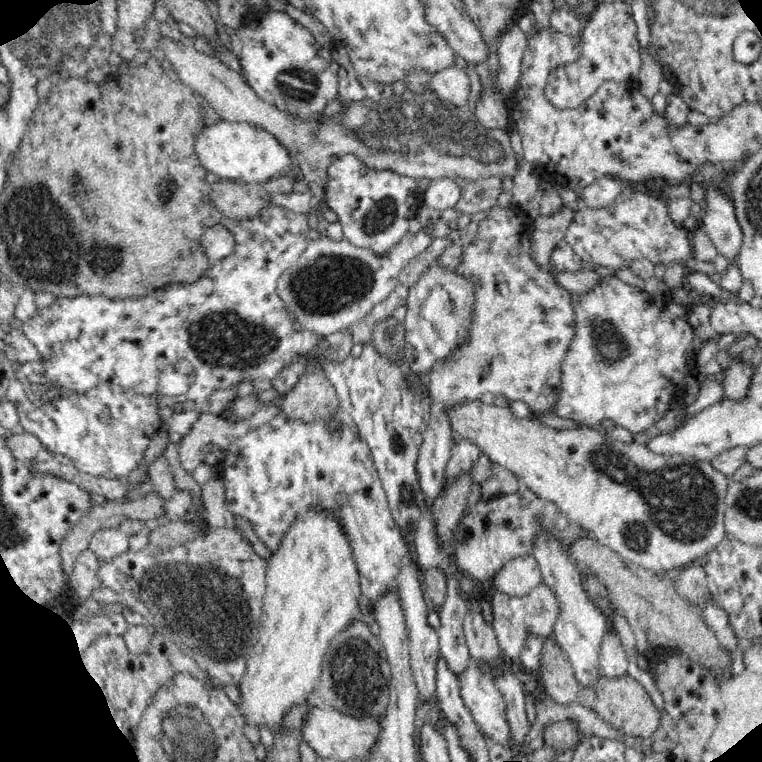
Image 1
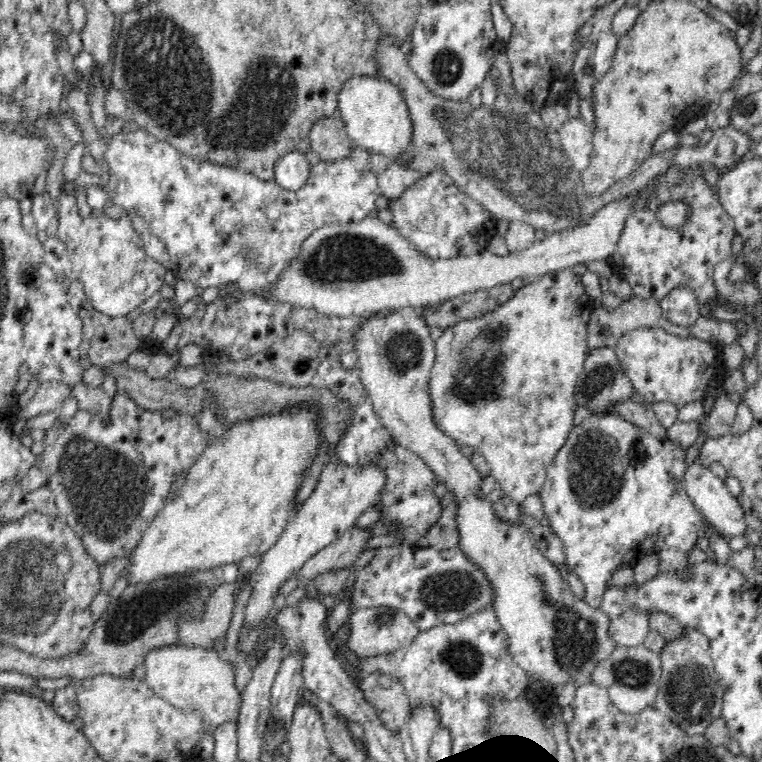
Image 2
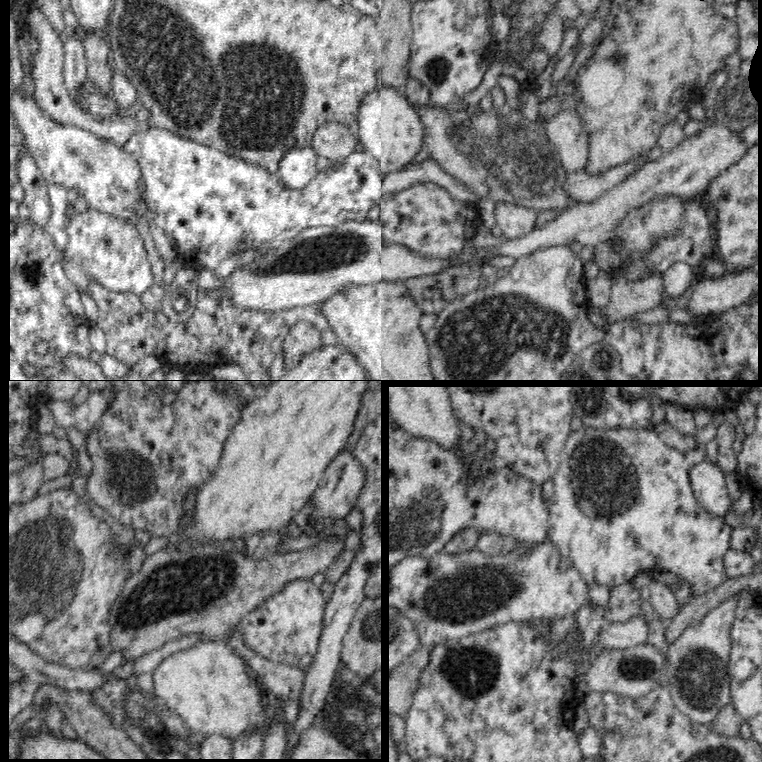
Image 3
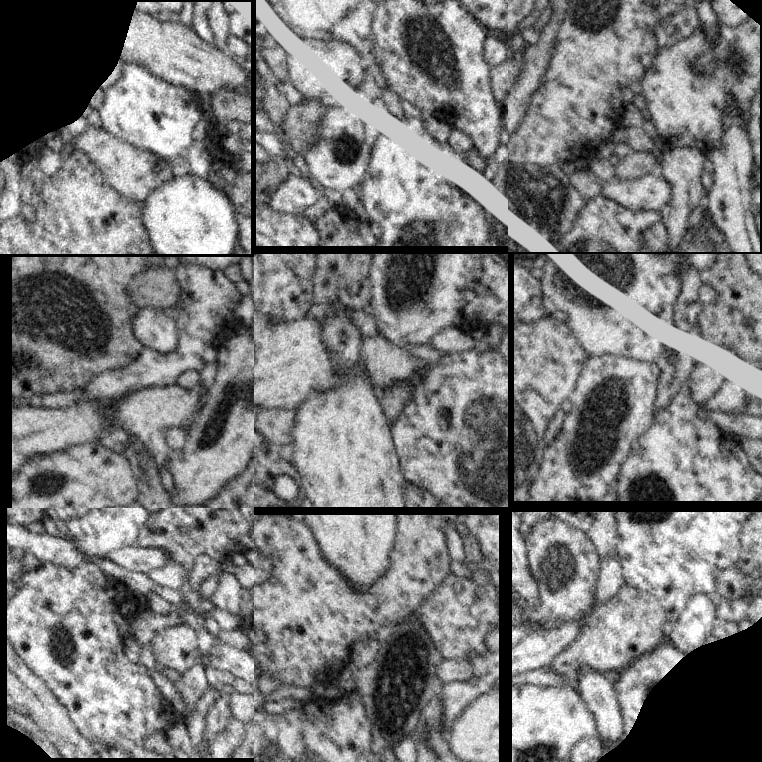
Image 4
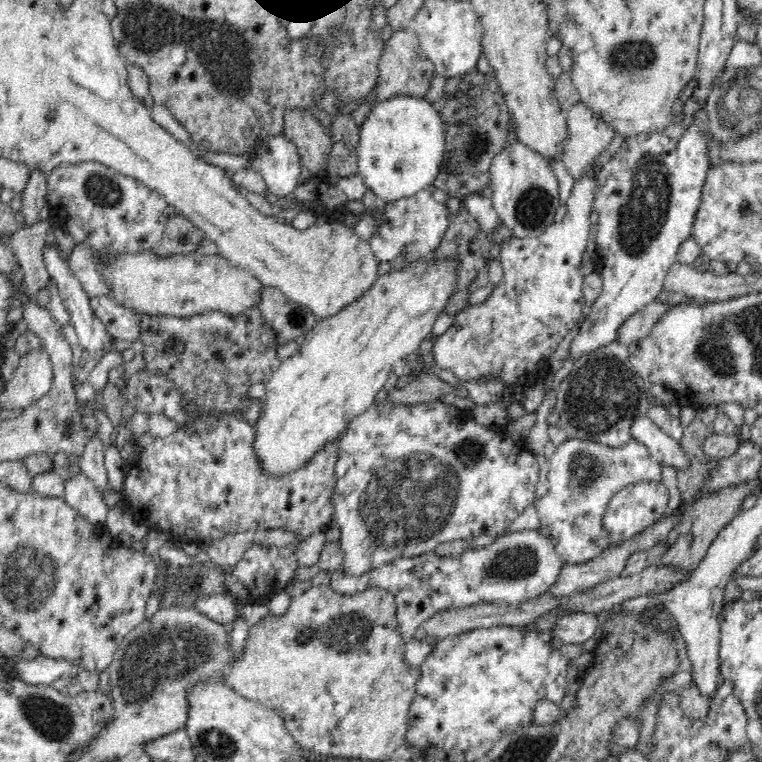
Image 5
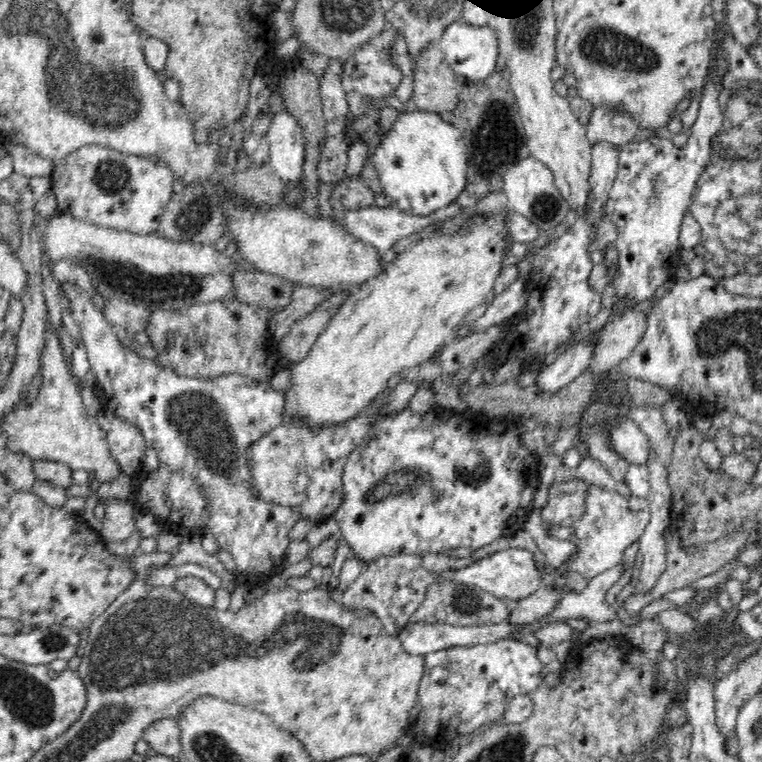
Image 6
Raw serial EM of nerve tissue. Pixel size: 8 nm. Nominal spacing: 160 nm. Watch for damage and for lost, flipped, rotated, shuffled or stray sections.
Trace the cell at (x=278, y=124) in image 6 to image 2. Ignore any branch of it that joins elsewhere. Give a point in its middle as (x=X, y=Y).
(x=292, y=172)

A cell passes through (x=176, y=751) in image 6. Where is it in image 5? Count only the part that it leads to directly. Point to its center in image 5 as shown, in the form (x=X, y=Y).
(x=177, y=748)

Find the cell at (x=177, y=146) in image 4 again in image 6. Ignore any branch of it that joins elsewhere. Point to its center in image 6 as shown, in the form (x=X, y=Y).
(x=471, y=52)

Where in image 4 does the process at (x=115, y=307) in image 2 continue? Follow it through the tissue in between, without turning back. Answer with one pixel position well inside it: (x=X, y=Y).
(x=113, y=524)

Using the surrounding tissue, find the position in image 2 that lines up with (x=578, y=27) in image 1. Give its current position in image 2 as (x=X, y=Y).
(x=719, y=162)

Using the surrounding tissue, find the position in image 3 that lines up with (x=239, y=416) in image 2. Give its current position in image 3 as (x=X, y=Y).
(x=250, y=410)

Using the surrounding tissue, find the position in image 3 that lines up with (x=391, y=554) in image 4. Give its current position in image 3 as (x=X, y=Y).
(x=284, y=498)

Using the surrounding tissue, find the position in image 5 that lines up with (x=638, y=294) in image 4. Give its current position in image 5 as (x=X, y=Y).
(x=595, y=524)

